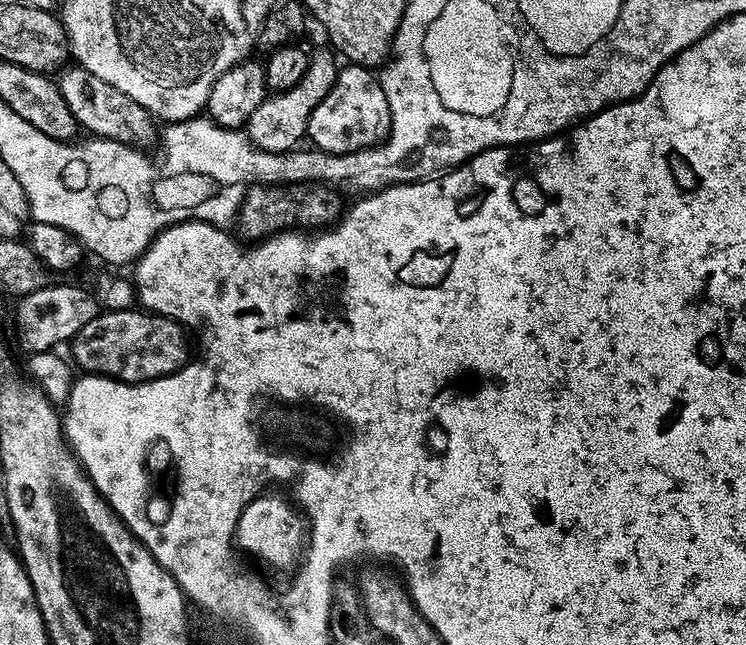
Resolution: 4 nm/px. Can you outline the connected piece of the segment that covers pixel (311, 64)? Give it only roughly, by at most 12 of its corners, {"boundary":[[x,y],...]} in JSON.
{"boundary":[[312,50],[306,74],[265,95],[246,135],[267,152],[305,139],[336,81],[337,57]]}

